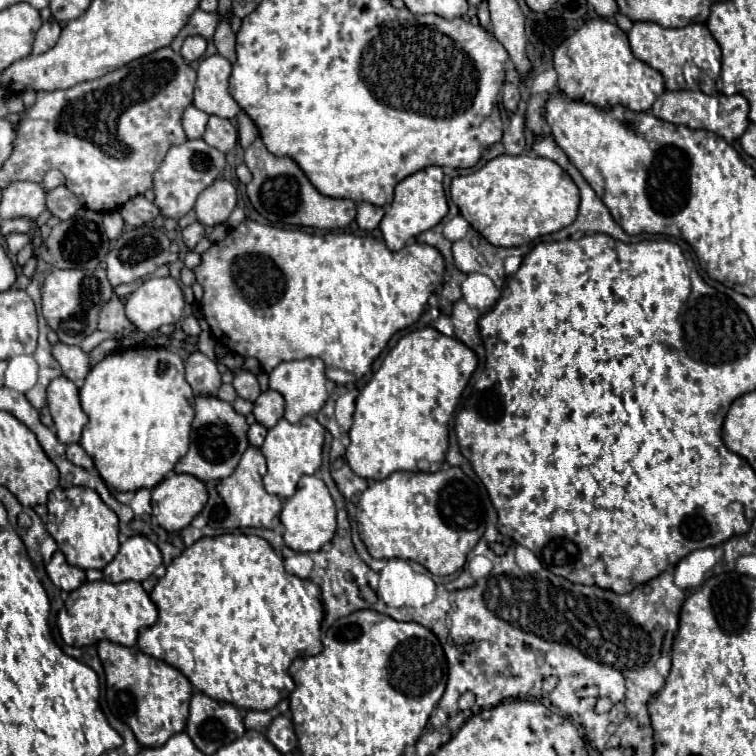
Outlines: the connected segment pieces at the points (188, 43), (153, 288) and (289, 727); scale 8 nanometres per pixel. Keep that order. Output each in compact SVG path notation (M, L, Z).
M199 35L187 37L183 47L181 47L181 55L183 55L185 61L195 61L205 53L205 47L207 47L207 43L205 43L203 37L199 37Z
M149 277L127 297L125 315L139 331L151 333L163 325L179 323L183 317L183 307L185 307L185 297L173 277Z
M279 715L273 719L273 723L267 729L267 739L281 751L281 753L289 753L293 749L297 749L297 737L293 731L293 723L291 719Z

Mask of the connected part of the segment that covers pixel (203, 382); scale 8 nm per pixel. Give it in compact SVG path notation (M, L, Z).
M199 351L191 353L185 361L185 379L195 395L213 397L221 387L221 373L217 369L217 363Z

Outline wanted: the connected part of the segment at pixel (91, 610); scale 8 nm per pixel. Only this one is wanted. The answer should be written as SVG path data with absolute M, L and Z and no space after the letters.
M87 581L79 589L71 591L64 607L59 611L57 627L67 645L85 647L103 639L133 647L141 627L151 627L157 621L157 607L141 587L141 583L107 583Z

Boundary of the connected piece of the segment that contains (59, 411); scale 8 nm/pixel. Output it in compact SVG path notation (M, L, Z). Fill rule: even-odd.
M65 377L55 379L47 387L47 405L57 429L57 439L67 443L79 443L81 431L87 425L87 415L81 409L77 385Z

